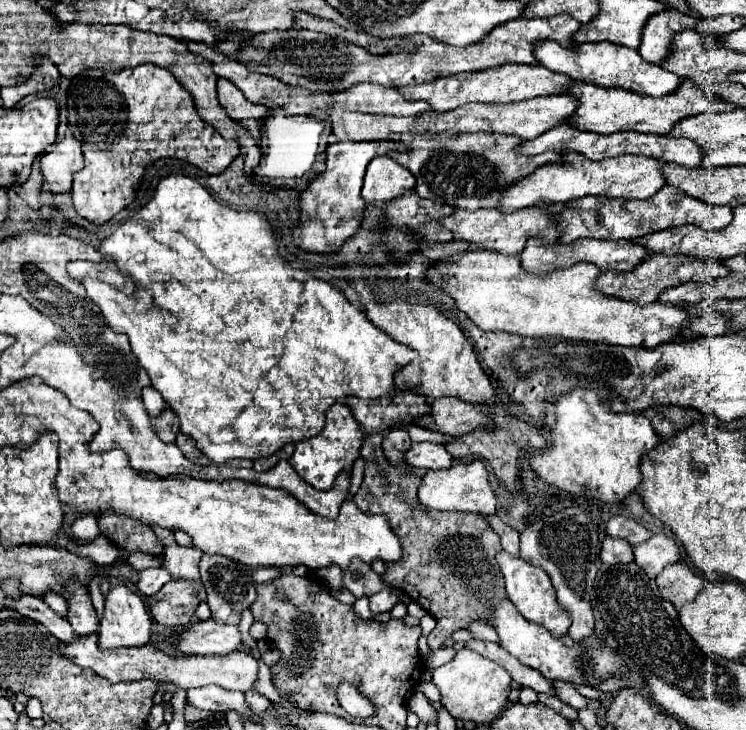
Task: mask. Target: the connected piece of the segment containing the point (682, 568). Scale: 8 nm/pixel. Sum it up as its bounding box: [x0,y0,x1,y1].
[657,562,705,610]

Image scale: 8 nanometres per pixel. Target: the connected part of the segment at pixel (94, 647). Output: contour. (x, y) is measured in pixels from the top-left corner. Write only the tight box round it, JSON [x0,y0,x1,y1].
[59,634,257,692]

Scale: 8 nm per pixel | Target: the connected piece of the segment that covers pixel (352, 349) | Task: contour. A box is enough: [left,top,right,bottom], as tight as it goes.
[85,174,415,464]

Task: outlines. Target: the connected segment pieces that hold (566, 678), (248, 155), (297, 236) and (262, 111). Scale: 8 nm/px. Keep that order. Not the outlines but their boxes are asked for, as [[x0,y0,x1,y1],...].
[[489,600,625,686],[245,146,261,176],[293,142,403,254],[217,78,267,138]]

